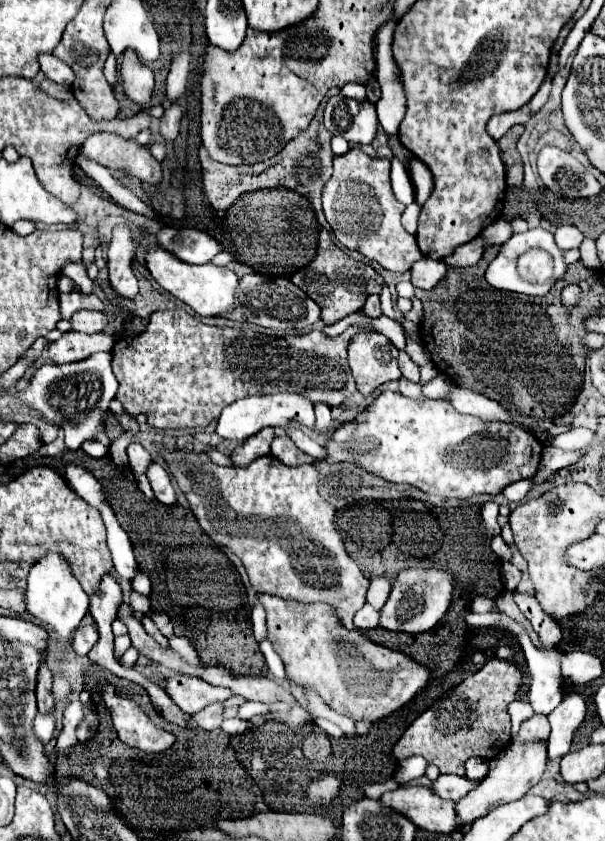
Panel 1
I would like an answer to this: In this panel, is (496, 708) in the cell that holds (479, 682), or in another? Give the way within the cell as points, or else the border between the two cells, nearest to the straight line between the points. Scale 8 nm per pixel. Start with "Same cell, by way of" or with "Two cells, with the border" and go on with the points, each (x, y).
Same cell, by way of (486, 695)

